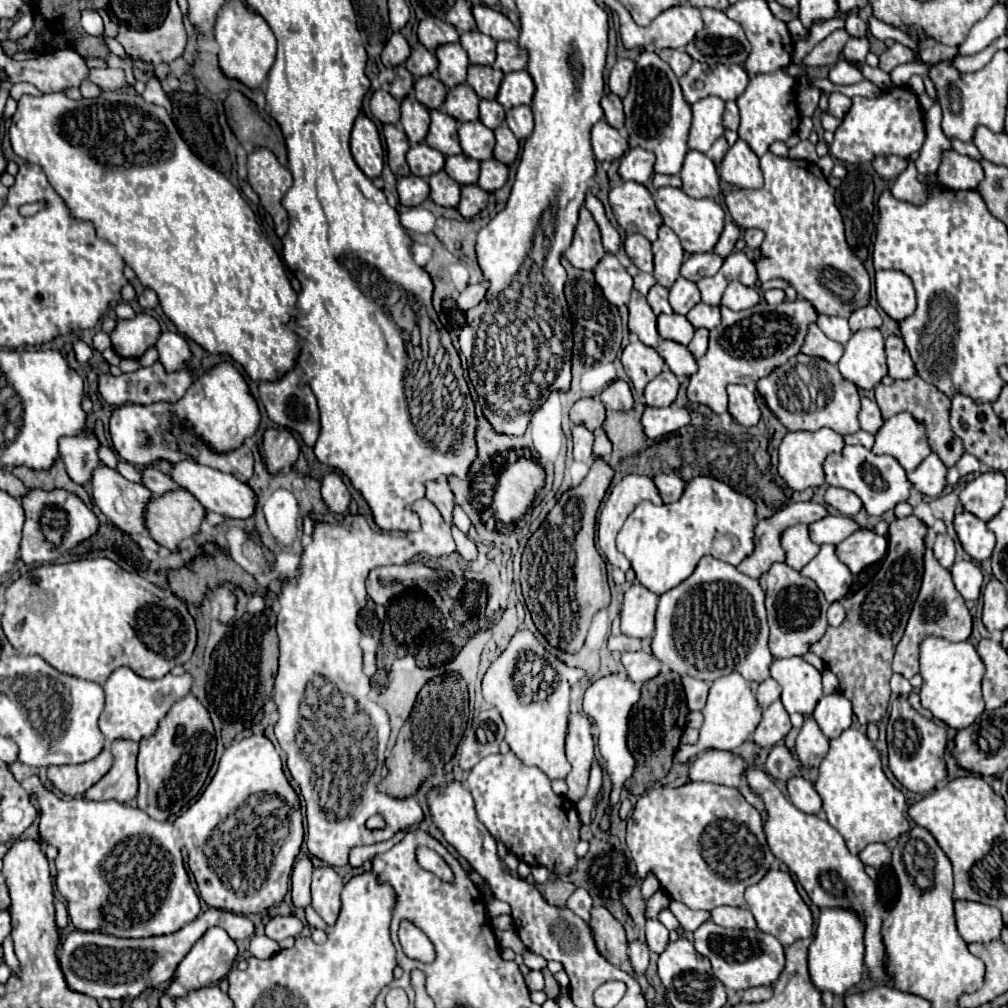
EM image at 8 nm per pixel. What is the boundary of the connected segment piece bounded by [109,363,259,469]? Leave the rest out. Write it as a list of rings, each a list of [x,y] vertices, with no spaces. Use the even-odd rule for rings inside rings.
[[[221,363],[197,377],[187,393],[175,403],[161,401],[153,405],[117,407],[109,421],[109,433],[117,455],[141,469],[151,467],[157,461],[167,461],[171,465],[185,459],[193,461],[193,457],[185,457],[185,453],[173,445],[173,437],[169,437],[169,429],[173,429],[173,425],[189,425],[189,429],[193,429],[193,433],[197,433],[213,453],[225,453],[225,449],[237,449],[237,445],[243,445],[247,437],[255,435],[259,425],[259,407],[249,395],[243,375],[231,363]],[[147,437],[151,437],[151,445],[145,443]]]

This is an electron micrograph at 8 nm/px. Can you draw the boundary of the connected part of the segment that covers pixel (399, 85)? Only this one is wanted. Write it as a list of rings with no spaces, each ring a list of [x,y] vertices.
[[[403,65],[395,67],[395,81],[391,83],[391,95],[397,101],[403,101],[413,91],[413,85],[415,85],[413,75]]]

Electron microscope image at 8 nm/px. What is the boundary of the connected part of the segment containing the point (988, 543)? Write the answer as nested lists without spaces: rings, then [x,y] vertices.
[[[967,511],[957,513],[955,531],[963,549],[975,561],[985,561],[991,557],[991,551],[995,547],[995,537],[993,533],[989,533],[987,525],[981,519],[977,519],[973,513],[967,513]]]

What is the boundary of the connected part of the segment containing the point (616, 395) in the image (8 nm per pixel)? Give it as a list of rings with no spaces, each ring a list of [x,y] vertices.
[[[621,379],[613,381],[599,397],[601,397],[601,401],[603,401],[603,405],[605,405],[607,409],[617,409],[617,411],[625,409],[625,411],[627,411],[627,409],[633,407],[631,387],[629,387],[625,381],[621,381]]]

